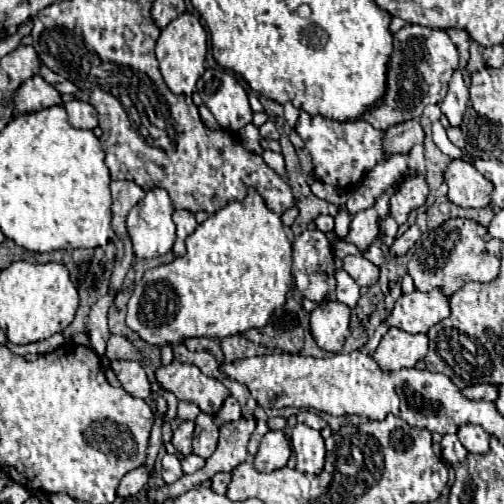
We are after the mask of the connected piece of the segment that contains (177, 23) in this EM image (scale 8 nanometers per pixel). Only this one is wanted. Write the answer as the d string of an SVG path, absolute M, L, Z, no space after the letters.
M183 12L173 22L169 22L169 26L161 32L161 36L157 40L157 46L155 46L155 52L157 52L157 60L159 60L163 80L169 86L169 90L173 94L191 94L195 90L197 80L205 72L207 32L201 26L197 16L193 16L189 12Z

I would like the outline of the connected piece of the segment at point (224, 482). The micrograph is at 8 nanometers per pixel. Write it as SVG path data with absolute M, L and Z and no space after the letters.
M219 472L211 478L211 488L217 492L217 494L225 494L225 490L229 488L229 478L231 478L231 472Z

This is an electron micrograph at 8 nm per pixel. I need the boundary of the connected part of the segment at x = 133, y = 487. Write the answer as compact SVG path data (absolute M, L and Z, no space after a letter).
M147 464L131 470L129 474L125 474L125 478L121 480L119 488L117 488L117 494L119 496L135 496L149 480L149 468Z

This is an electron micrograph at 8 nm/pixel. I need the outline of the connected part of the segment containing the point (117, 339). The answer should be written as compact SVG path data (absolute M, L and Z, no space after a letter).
M111 336L107 342L107 352L105 356L109 360L121 358L121 360L139 360L139 352L137 348L123 336Z

